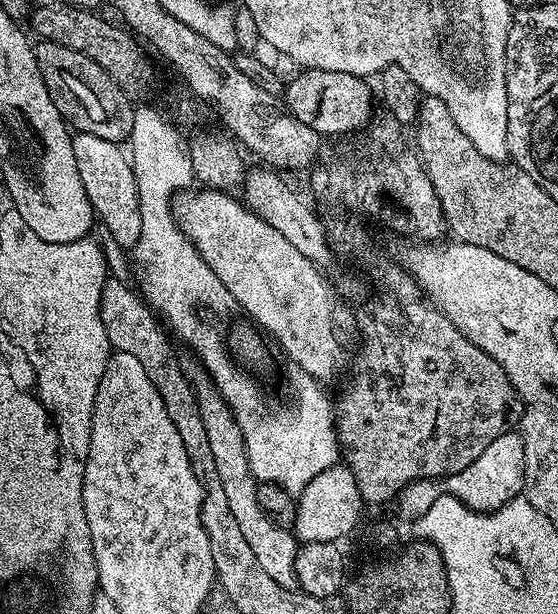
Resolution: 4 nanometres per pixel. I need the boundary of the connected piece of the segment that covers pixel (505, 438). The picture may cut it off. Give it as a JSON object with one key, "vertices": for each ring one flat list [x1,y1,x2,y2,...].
{"vertices":[[507,430,493,439,464,471,455,472,447,477,443,483,446,487,444,490,475,512,495,512,524,492,524,455,524,440,521,439,518,430]]}

